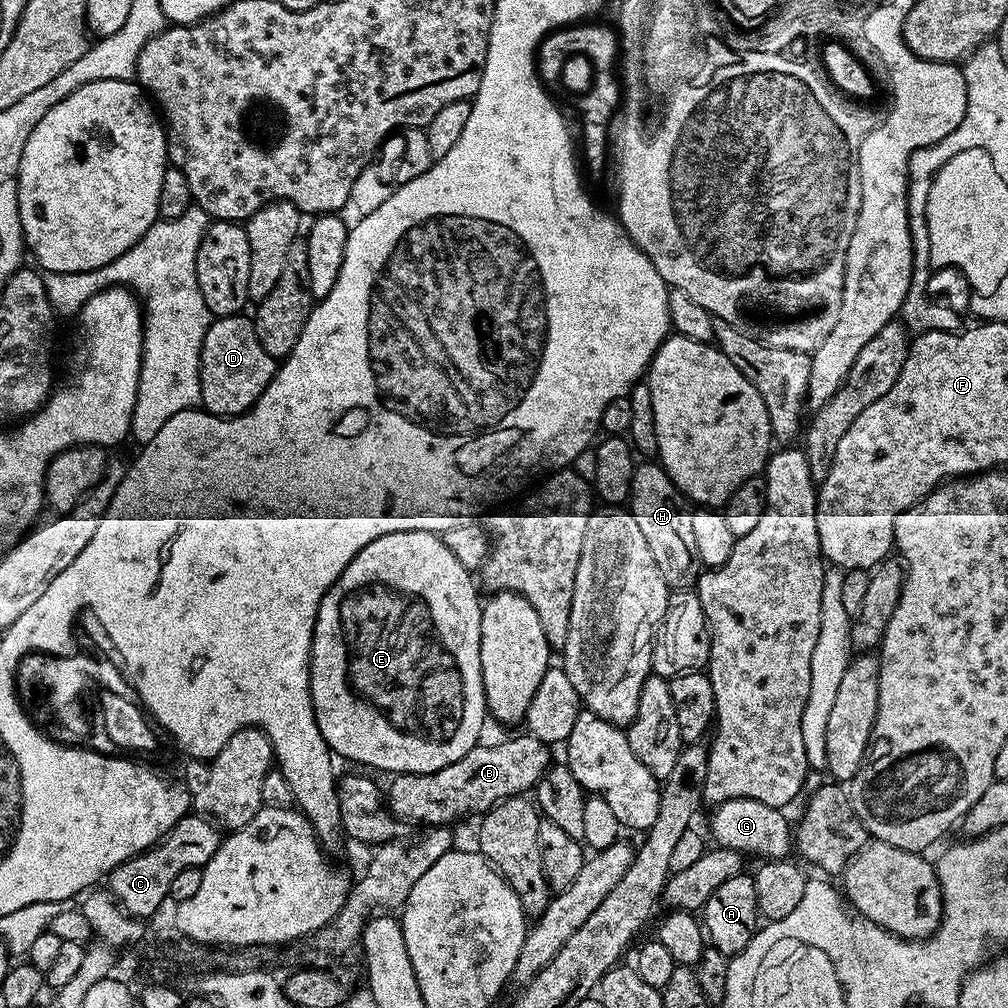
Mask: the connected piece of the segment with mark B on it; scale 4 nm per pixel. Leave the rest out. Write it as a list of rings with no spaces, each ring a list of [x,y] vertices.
[[[527,734],[516,736],[513,740],[504,740],[501,744],[487,744],[481,742],[475,748],[471,748],[458,762],[450,762],[450,766],[442,766],[442,770],[434,770],[426,774],[414,774],[405,772],[391,777],[392,785],[386,788],[386,808],[391,815],[401,822],[413,820],[423,826],[452,826],[455,820],[468,816],[471,812],[483,814],[496,804],[501,804],[509,796],[524,796],[531,793],[542,774],[553,763],[549,745],[543,744],[538,738]]]

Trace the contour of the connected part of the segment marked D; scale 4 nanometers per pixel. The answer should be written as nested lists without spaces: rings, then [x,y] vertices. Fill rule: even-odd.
[[[247,315],[217,316],[204,331],[200,347],[200,404],[211,416],[243,416],[274,378],[277,357],[262,350],[256,325]]]

